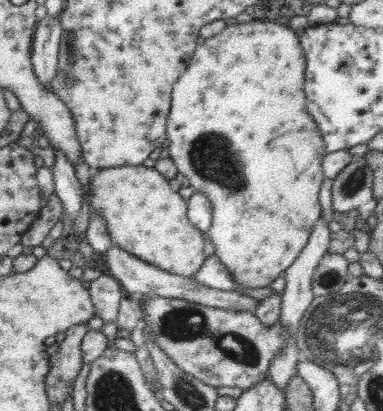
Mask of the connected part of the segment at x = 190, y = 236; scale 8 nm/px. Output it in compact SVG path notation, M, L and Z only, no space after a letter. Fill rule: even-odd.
M139 165L100 168L90 180L88 199L91 216L101 215L105 219L112 242L143 262L167 272L193 277L207 258L203 252L206 234L191 225L187 217L187 203L179 195L177 187L153 167Z

